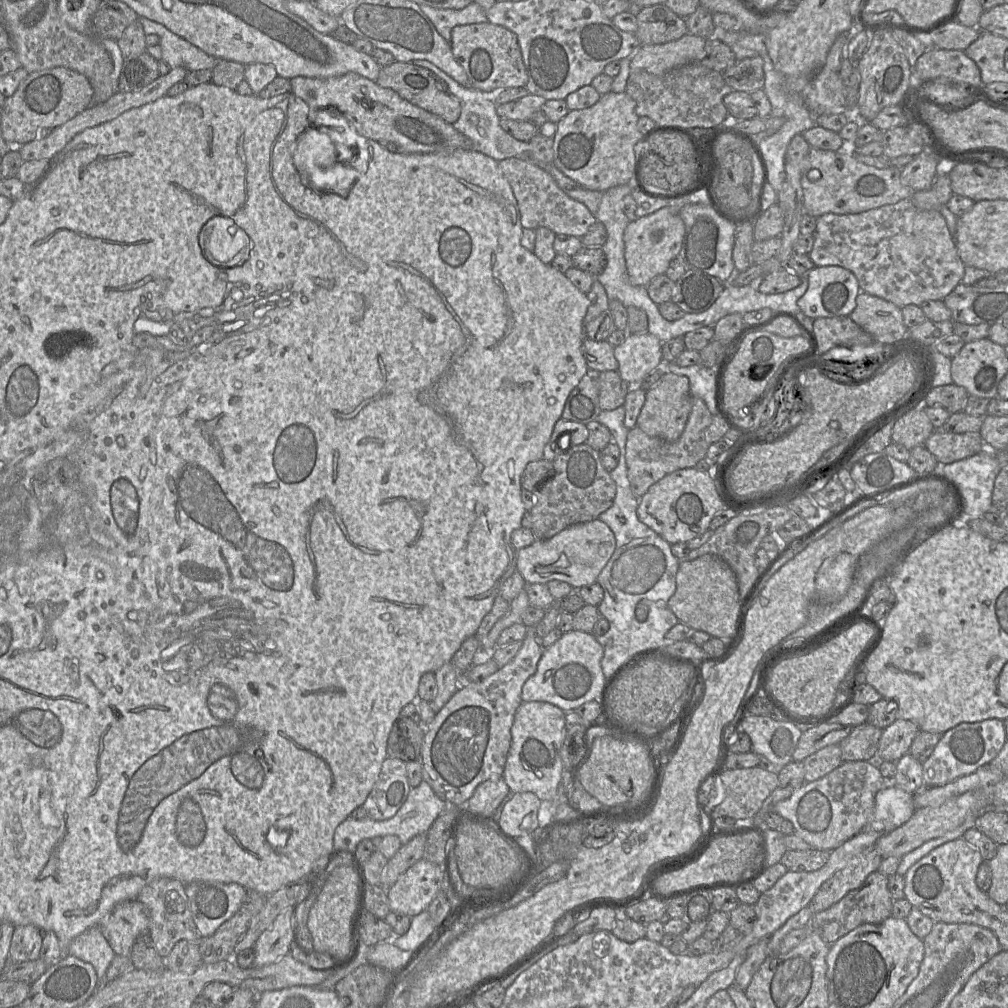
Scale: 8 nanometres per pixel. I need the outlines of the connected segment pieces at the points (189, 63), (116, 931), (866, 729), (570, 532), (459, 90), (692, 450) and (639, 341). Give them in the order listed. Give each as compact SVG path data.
M139 17L138 20L146 35L159 36L161 60L166 61L172 69L175 67L183 67L188 71L213 69L222 60L208 55L160 23L144 17Z
M125 901L117 905L98 927L115 954L130 957L135 940L148 934L149 913L139 901Z
M868 722L853 727L839 746L843 761L874 761L883 729Z
M599 519L571 525L546 540L536 540L517 550L517 569L527 584L560 580L574 589L596 582L614 553L616 540L610 527Z
M414 60L413 64L426 68L441 78L448 86L450 92L461 102L461 115L453 123L453 127L464 134L469 140L472 149L486 154L497 161L505 158L517 157L528 160L529 141L521 141L504 131L499 124L500 117L496 111L496 104L484 97L483 91L471 86L462 86L443 70L427 60Z
M691 396L691 410L688 419L682 434L676 441L667 442L660 438L651 437L638 427L630 429L627 434L625 445L625 461L627 465L627 477L633 494L636 497L642 497L651 485L656 483L667 474L672 473L678 469L695 467L697 462L705 457L709 446L713 444L706 441L706 429L711 424L711 422L712 414L707 408L705 402L698 397Z
M649 332L629 334L623 343L614 347L621 378L629 385L639 382L659 365L661 346L661 340Z

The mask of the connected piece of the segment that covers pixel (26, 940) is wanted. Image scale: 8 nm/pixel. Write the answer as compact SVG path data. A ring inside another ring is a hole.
M34 925L14 926L10 944L11 963L33 961L40 958L43 932Z

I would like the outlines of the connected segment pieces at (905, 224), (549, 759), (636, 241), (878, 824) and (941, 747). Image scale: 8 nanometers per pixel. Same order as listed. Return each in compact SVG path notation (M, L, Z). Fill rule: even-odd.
M912 196L859 214L823 214L816 219L814 237L808 256L815 266L843 267L856 276L861 292L882 298L899 308L943 300L961 283L964 275L965 265L944 217L938 210L917 209L912 203Z
M521 702L514 715L511 745L503 771L510 791L532 792L541 801L552 801L563 771L560 750L566 737L566 713L548 702Z
M663 207L654 213L628 223L624 230L624 256L630 284L647 286L660 274L665 274L670 262L678 257L685 235L680 209Z
M889 782L875 798L874 812L866 830L887 833L906 823L915 812L914 794Z
M987 719L981 722L960 723L941 735L931 756L923 764L924 787L942 786L975 772L994 760L1007 737L1003 720Z

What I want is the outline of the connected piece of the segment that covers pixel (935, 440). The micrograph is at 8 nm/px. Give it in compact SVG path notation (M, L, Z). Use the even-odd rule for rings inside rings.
M935 430L924 446L939 464L965 459L987 449L979 432L952 433L943 430Z

